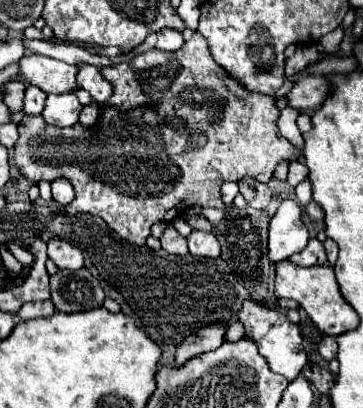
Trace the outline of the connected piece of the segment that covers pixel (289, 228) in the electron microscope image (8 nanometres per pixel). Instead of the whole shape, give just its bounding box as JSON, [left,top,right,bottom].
[268,199,308,263]

